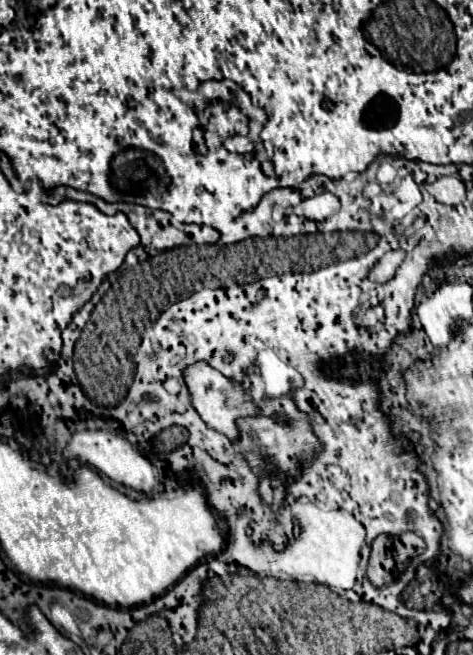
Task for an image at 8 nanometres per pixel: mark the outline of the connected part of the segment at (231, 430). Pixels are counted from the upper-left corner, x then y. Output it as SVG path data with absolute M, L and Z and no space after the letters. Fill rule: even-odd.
M205 362L189 366L185 370L185 382L189 386L193 406L197 408L203 422L215 428L217 432L225 434L229 440L239 438L239 430L235 426L235 420L239 416L255 416L259 412L253 402L245 402L239 408L227 408L223 404L221 388L235 384Z

